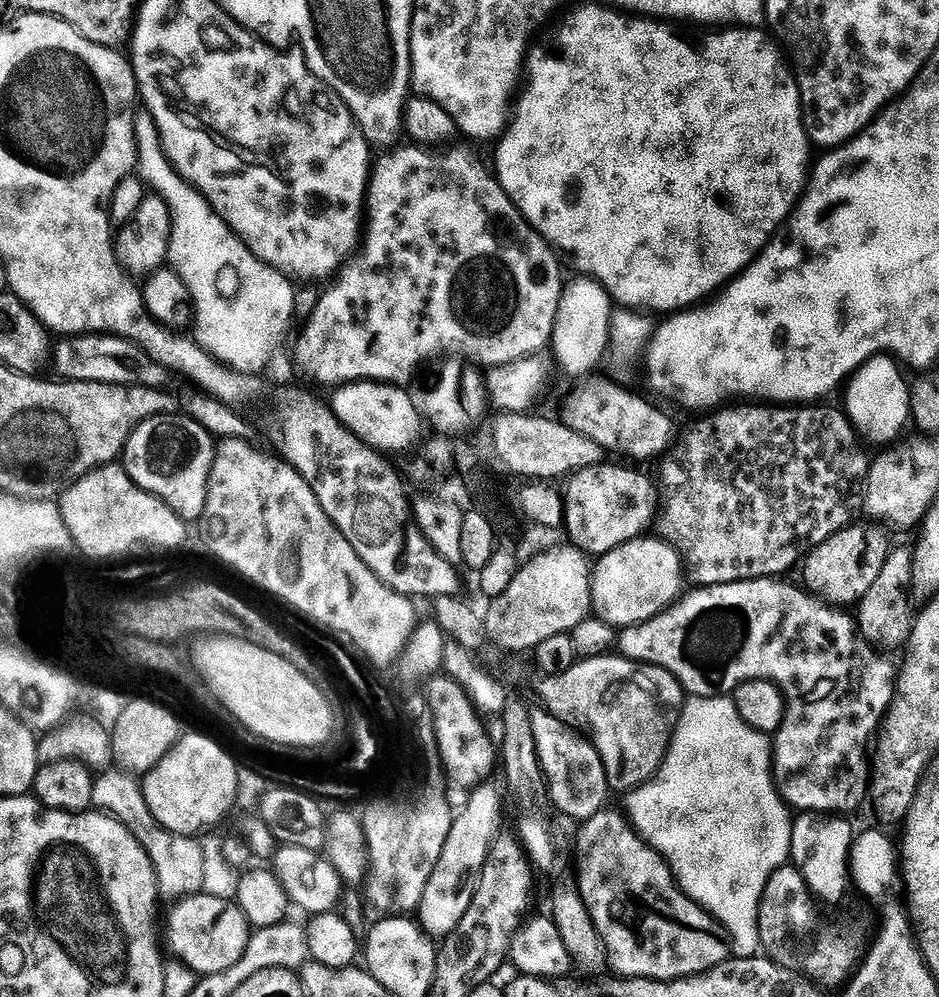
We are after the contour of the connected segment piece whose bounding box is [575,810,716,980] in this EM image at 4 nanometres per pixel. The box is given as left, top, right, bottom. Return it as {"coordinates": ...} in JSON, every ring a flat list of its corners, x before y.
{"coordinates":[[598,810,579,825,581,828,576,836,575,875,578,877,580,897,604,944,606,960,612,963,612,968,616,971,613,973,617,977,656,980,656,970,662,970,668,980,668,974,676,972,676,966,672,964,672,952,676,952,678,942,684,940,680,924,686,924,686,930,690,930,694,926,704,926,706,922,715,922,716,919,680,889,671,866,660,853,644,843,643,836,633,828,631,819,621,812]]}

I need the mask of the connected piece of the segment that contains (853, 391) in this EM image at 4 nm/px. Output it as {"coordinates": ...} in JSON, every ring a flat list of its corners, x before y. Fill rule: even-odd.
{"coordinates":[[889,355,875,356,849,379,846,386,844,410,848,419,865,441,882,444,880,446,897,441,911,419,911,387,895,363,897,361]]}

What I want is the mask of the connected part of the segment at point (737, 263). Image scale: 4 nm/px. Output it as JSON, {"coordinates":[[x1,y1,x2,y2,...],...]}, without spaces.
{"coordinates":[[580,8,572,16,568,29,560,36,560,53,556,57,547,58,540,67,533,67,532,81,520,100,520,113,515,113,514,123,510,131,499,141,500,149,496,152,496,168,501,188,506,195,516,204,516,209,524,215,524,218,532,223,533,228,540,233,543,239,552,245,553,249,559,250,565,257,572,256,576,263,577,273,593,280,599,280,600,285,607,290,609,296,617,305,627,306,632,310,643,310,642,308,653,308,656,312,663,314,675,314,681,310,691,309,699,305,712,291,723,289,725,285,736,279,749,264,753,263,765,251,764,248,772,240,772,235,780,227,789,223,790,217,796,212,797,207,810,183,810,165,813,163,813,145,810,143,810,132,806,127,806,109,804,101,800,98,800,83,796,81,795,71,790,67,781,45,775,39,772,40,760,28,741,28,739,26,728,26,723,30,712,30,708,37,701,44,695,44,684,36,675,32,673,25,668,22,661,22,655,18,633,18,620,10,608,8]]}

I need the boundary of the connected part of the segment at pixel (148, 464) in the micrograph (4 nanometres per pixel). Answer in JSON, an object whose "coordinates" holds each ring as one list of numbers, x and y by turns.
{"coordinates":[[183,414,150,417,133,431,122,453,129,478,142,490,157,496,185,522,205,515,208,488,216,470,217,441,207,428]]}

